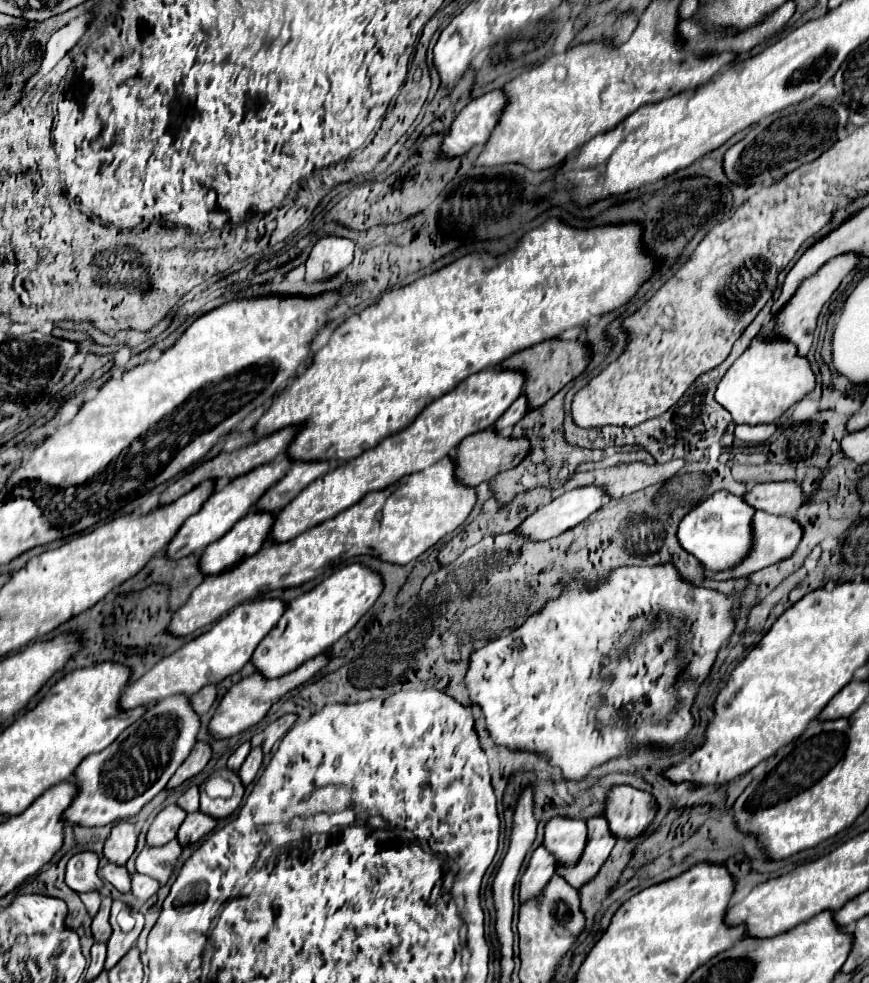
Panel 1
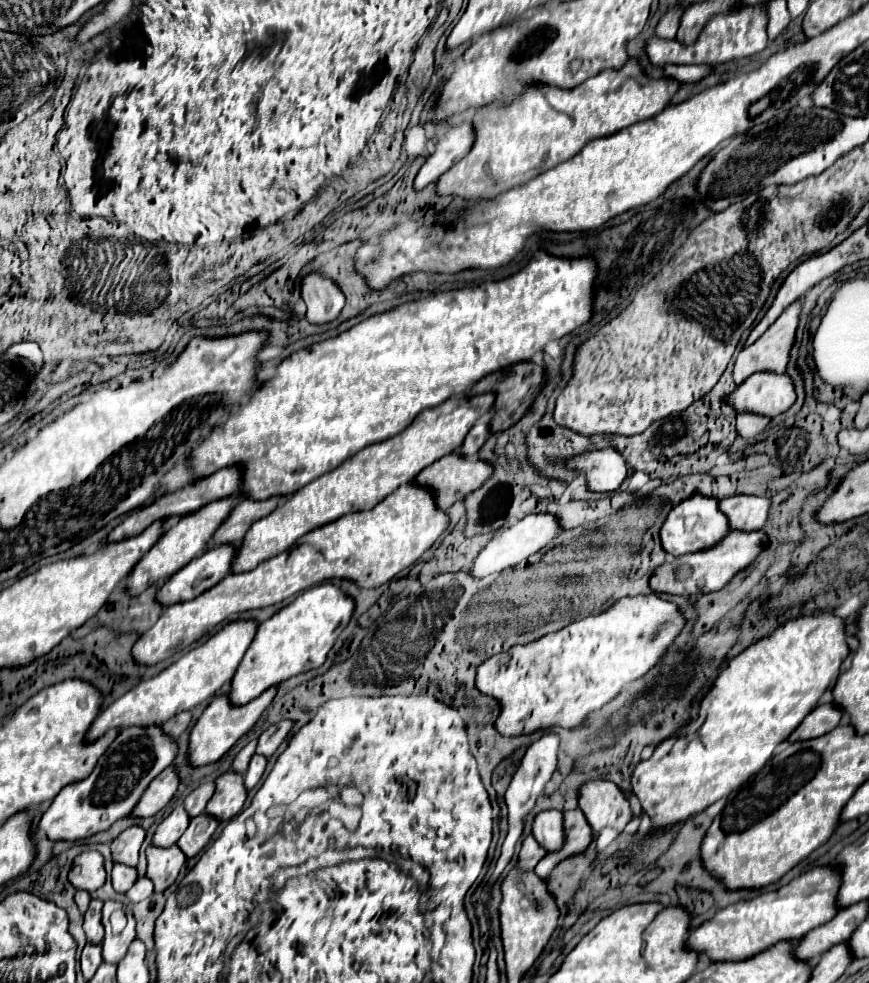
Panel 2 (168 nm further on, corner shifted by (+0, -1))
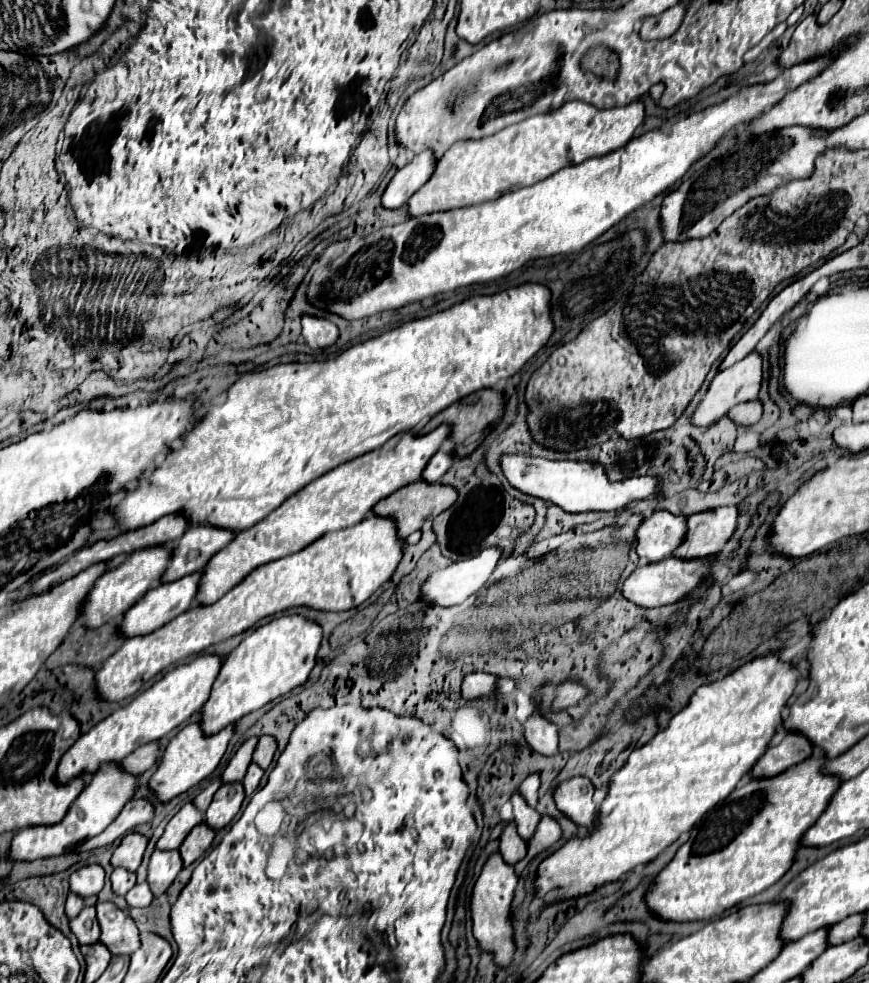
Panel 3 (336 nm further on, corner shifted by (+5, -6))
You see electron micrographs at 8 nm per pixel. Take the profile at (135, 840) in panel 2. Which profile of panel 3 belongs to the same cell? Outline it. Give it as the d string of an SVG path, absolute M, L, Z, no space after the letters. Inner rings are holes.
M127 833L119 847L113 851L113 857L111 857L111 865L113 867L123 867L127 871L137 871L141 859L143 859L143 853L145 853L145 847L147 847L147 837L141 835L141 833Z

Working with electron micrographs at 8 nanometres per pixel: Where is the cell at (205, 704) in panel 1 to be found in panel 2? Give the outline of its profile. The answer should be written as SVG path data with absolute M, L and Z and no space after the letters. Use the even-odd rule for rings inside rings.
M184 712L184 714L176 714L176 718L170 718L166 724L164 724L164 732L172 738L178 738L190 724L190 712Z

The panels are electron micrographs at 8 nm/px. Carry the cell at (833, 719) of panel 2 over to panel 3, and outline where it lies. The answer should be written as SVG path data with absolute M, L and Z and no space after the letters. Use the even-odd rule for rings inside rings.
M787 733L779 745L767 749L767 753L755 763L753 775L755 777L777 775L787 767L801 763L811 753L813 753L813 743L807 737L803 737L801 733Z

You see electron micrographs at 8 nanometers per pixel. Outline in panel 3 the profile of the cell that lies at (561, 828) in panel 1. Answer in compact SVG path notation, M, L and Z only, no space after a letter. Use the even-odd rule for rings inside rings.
M517 793L511 797L511 803L513 803L513 813L515 813L515 823L517 823L519 835L527 841L527 839L531 839L531 835L535 835L535 827L539 825L541 815L535 809L527 807L523 797Z

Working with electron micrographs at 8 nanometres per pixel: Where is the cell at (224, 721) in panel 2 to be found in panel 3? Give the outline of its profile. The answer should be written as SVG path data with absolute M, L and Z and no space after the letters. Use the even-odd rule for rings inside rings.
M189 723L167 745L163 759L161 759L161 765L157 767L155 775L151 777L149 787L157 793L157 797L161 801L169 801L175 795L181 795L183 791L191 789L201 779L205 779L207 775L211 775L215 771L223 753L227 751L227 745L229 745L233 733L235 733L235 725L225 727L223 731L219 731L215 735L203 735L203 727L199 727L199 723Z

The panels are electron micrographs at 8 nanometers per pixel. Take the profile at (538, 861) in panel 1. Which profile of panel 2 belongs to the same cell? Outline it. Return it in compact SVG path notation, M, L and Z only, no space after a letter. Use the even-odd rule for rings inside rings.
M526 836L522 842L522 848L520 848L520 854L518 854L518 868L534 870L536 862L540 862L540 858L544 858L544 854L546 854L546 850L532 836Z

